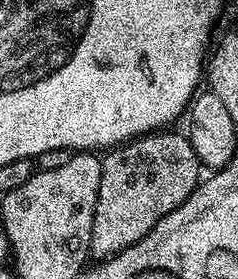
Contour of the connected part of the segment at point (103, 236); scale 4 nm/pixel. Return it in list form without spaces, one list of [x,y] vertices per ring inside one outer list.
[[[154,132],[114,146],[101,158],[99,196],[95,204],[89,253],[94,259],[113,258],[131,248],[161,218],[171,213],[203,178],[203,167],[184,133]]]

